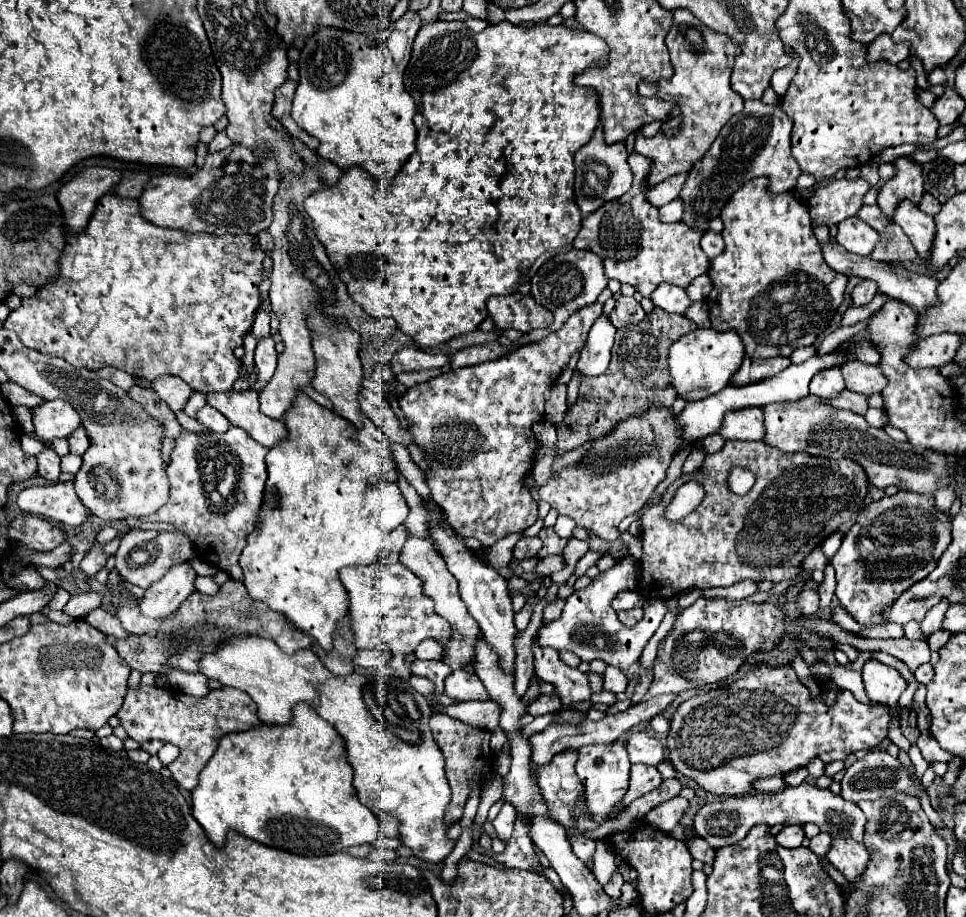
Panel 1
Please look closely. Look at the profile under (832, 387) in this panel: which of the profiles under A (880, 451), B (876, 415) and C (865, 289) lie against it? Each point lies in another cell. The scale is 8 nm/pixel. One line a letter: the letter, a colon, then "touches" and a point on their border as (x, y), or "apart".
A: touches (817, 395)
B: apart
C: apart

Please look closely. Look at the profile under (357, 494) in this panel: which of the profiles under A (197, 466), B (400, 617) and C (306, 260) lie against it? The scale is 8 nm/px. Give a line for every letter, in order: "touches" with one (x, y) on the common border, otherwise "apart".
A: touches (258, 516)
B: touches (345, 586)
C: touches (309, 397)

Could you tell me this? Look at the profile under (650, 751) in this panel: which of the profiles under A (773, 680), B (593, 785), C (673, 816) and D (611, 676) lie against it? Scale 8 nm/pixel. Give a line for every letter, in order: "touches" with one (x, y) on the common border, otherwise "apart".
A: touches (666, 752)
B: touches (628, 754)
C: apart
D: apart

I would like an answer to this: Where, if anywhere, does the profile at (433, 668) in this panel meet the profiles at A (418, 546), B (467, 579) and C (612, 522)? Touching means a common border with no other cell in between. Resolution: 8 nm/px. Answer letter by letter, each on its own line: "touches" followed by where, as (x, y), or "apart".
A: touches (446, 665)
B: apart
C: apart

